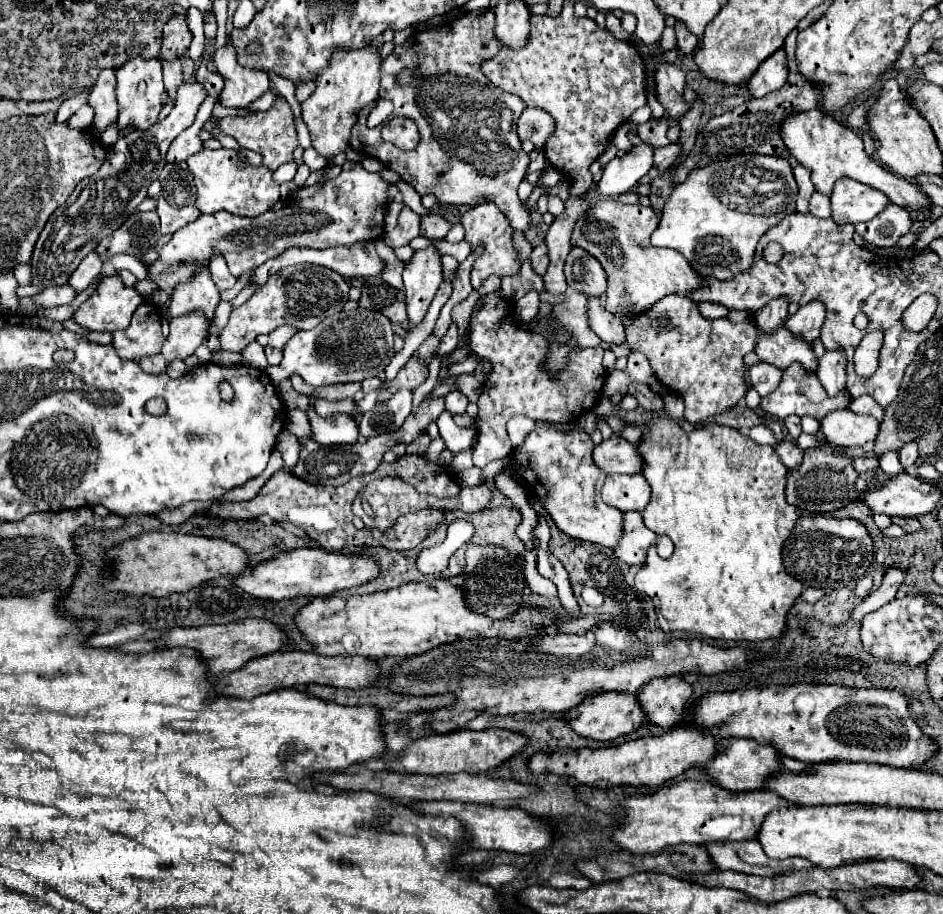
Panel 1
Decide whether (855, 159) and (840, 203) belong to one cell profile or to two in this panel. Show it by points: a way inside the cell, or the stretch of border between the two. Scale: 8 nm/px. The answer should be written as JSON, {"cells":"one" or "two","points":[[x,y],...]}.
{"cells":"two","points":[[830,198],[835,183],[841,179],[849,178],[873,184],[875,189],[889,197],[890,203]]}

